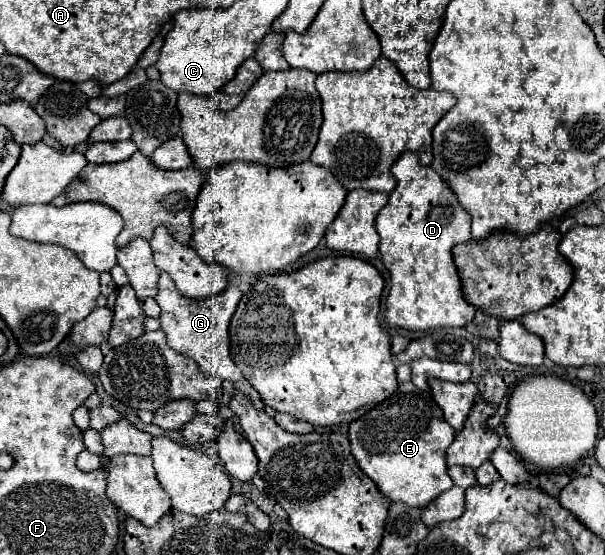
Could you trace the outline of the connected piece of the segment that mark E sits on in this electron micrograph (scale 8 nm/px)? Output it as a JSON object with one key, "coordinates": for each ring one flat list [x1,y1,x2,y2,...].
{"coordinates":[[412,382,398,384,398,390,390,398,374,406,362,418,354,420,350,424,348,436,358,466,368,478,376,482,376,486,388,500,404,502,414,508,424,508,426,504,430,504,430,500,452,488,452,480,448,476,448,466,446,466,446,450,454,442,456,430,444,420,444,414,440,406,434,402,432,394,418,390]]}

